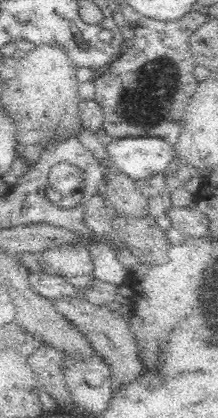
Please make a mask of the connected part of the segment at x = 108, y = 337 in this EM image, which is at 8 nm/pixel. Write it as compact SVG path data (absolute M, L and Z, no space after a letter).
M56 298L51 301L54 310L60 316L70 320L88 338L90 345L96 349L96 352L107 361L107 365L111 369L113 390L119 390L125 382L131 382L137 376L141 376L144 365L137 357L137 340L133 332L129 330L129 324L123 316L119 316L107 308L79 300L79 298Z

